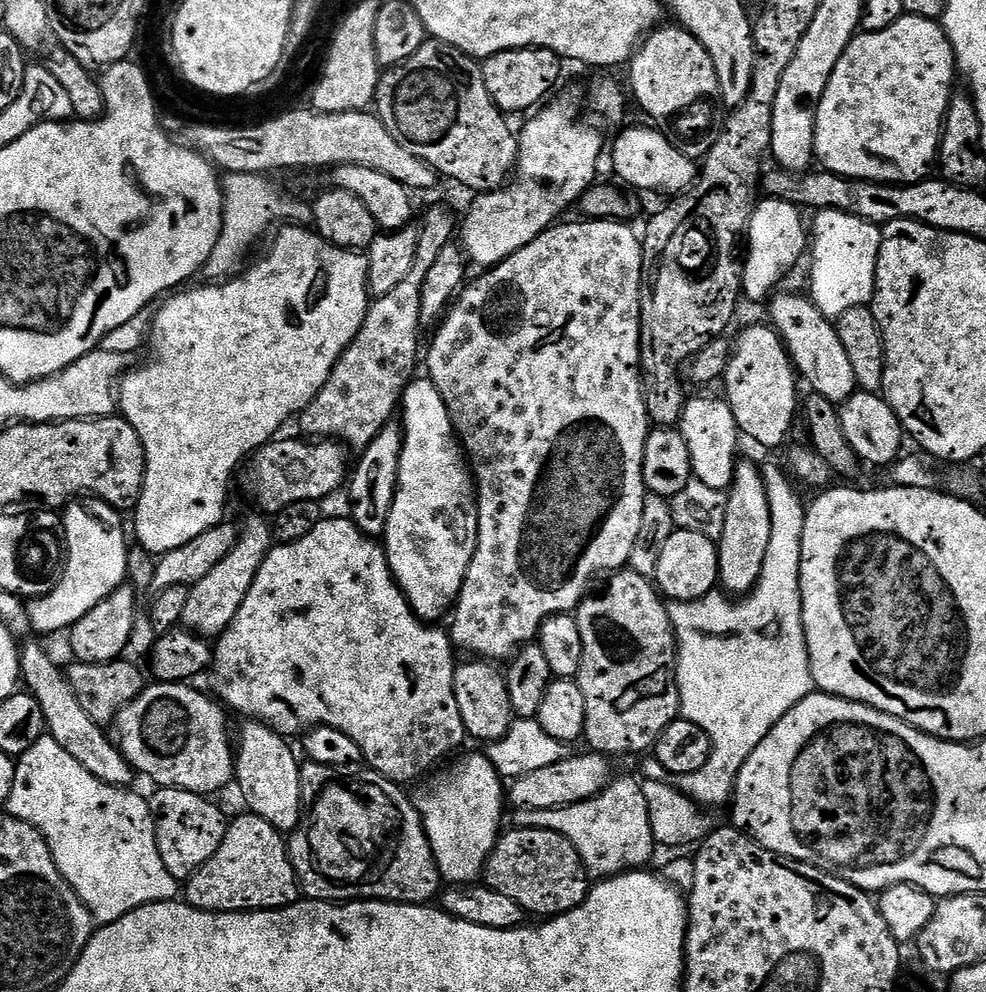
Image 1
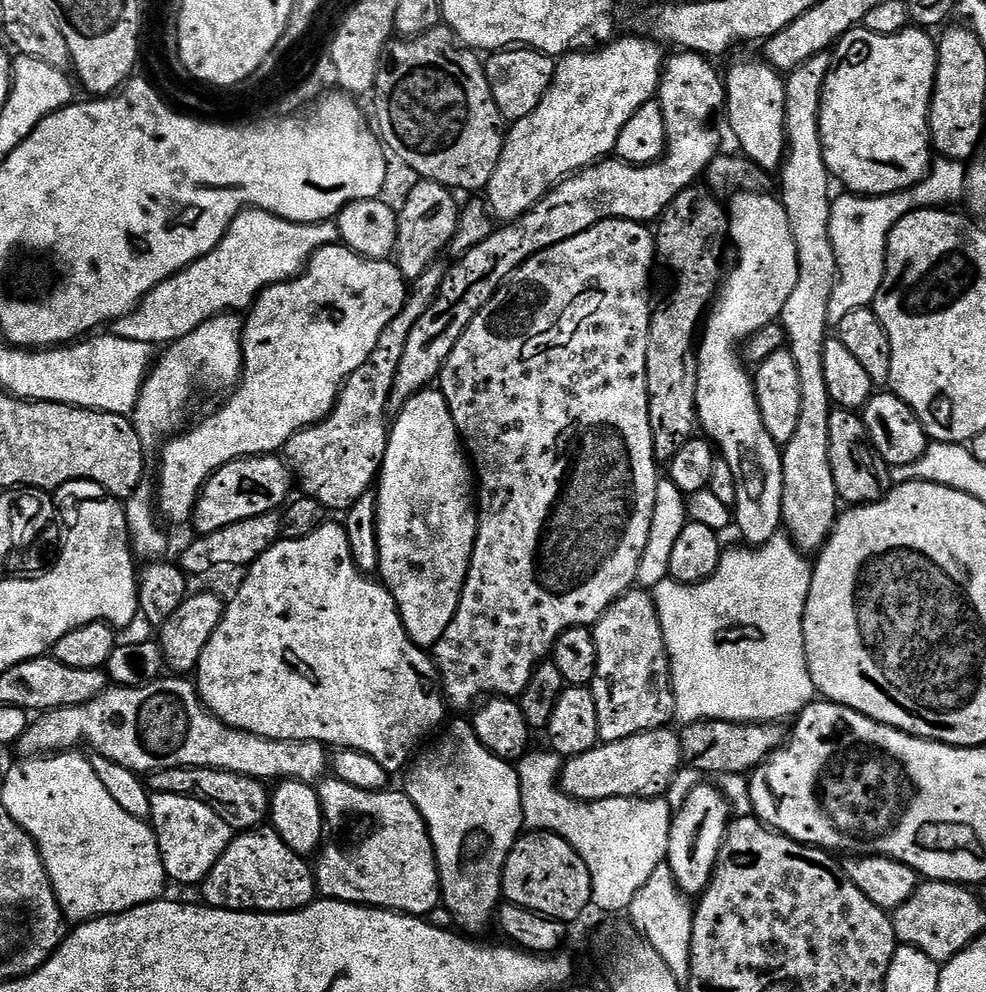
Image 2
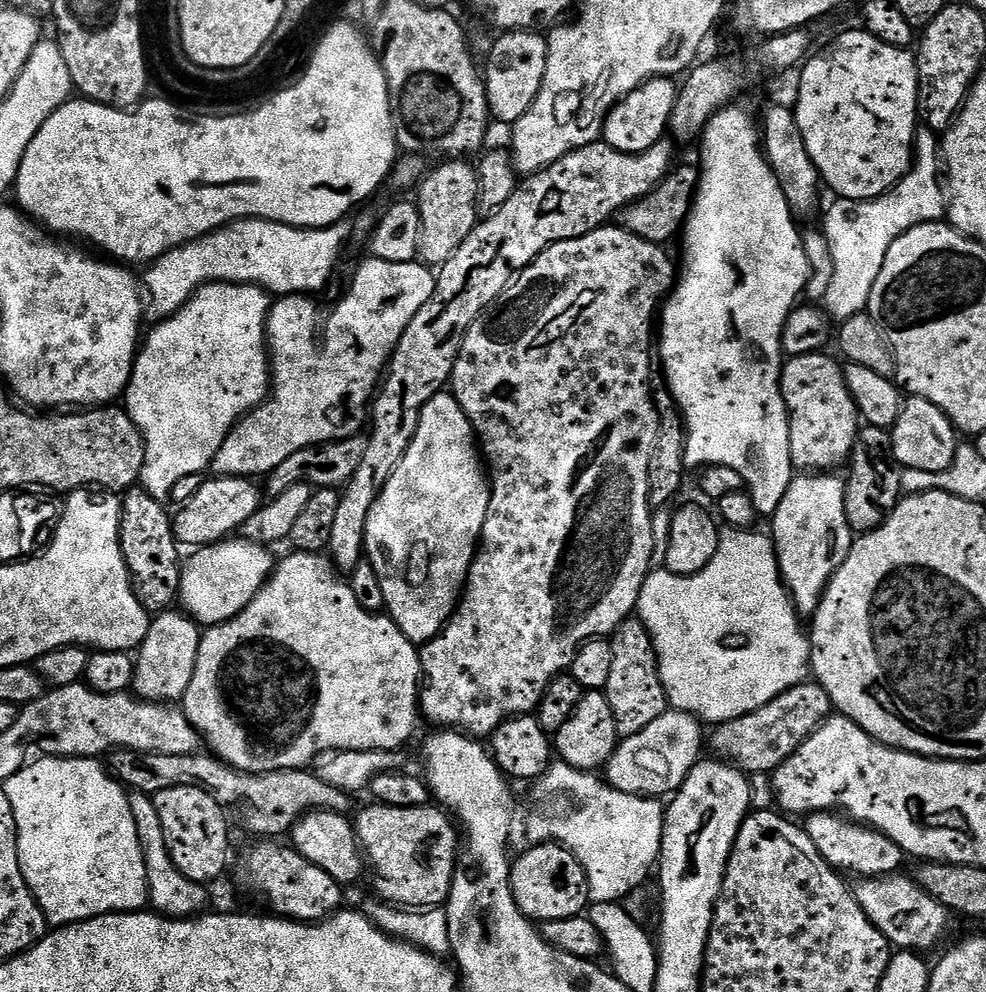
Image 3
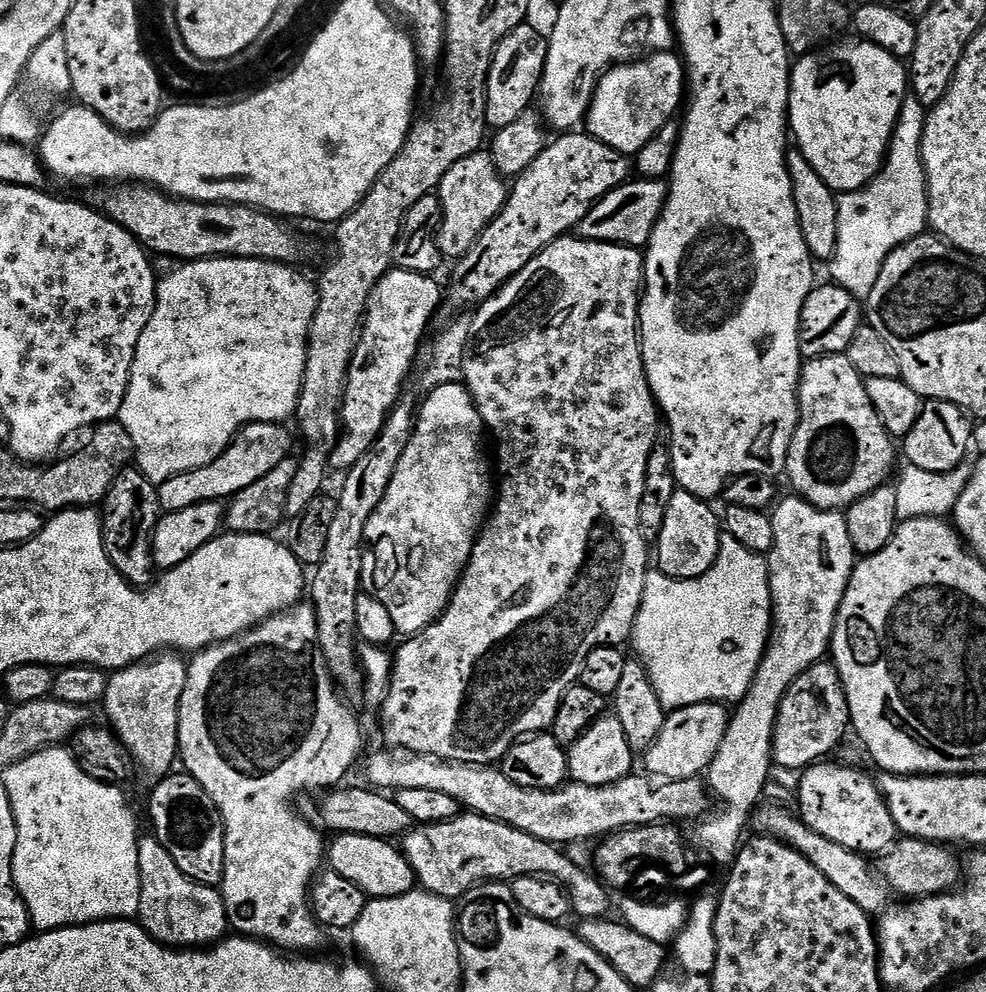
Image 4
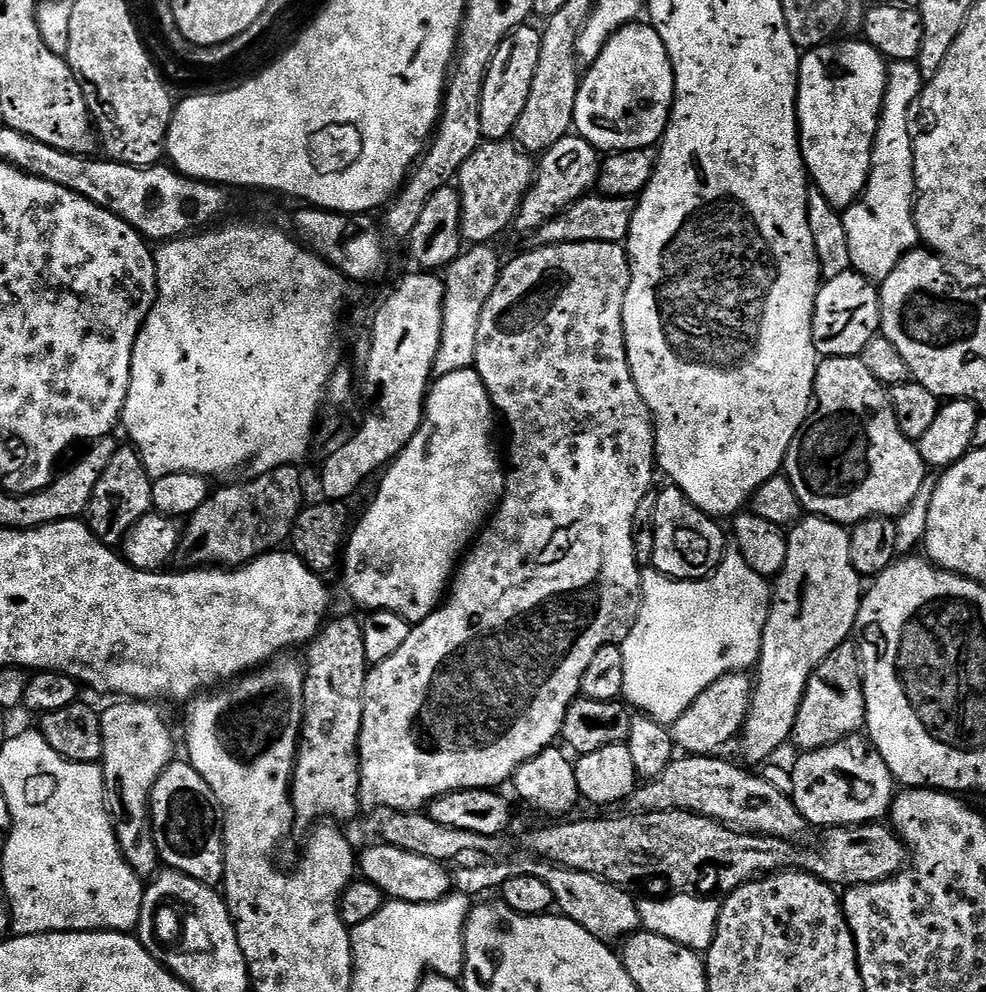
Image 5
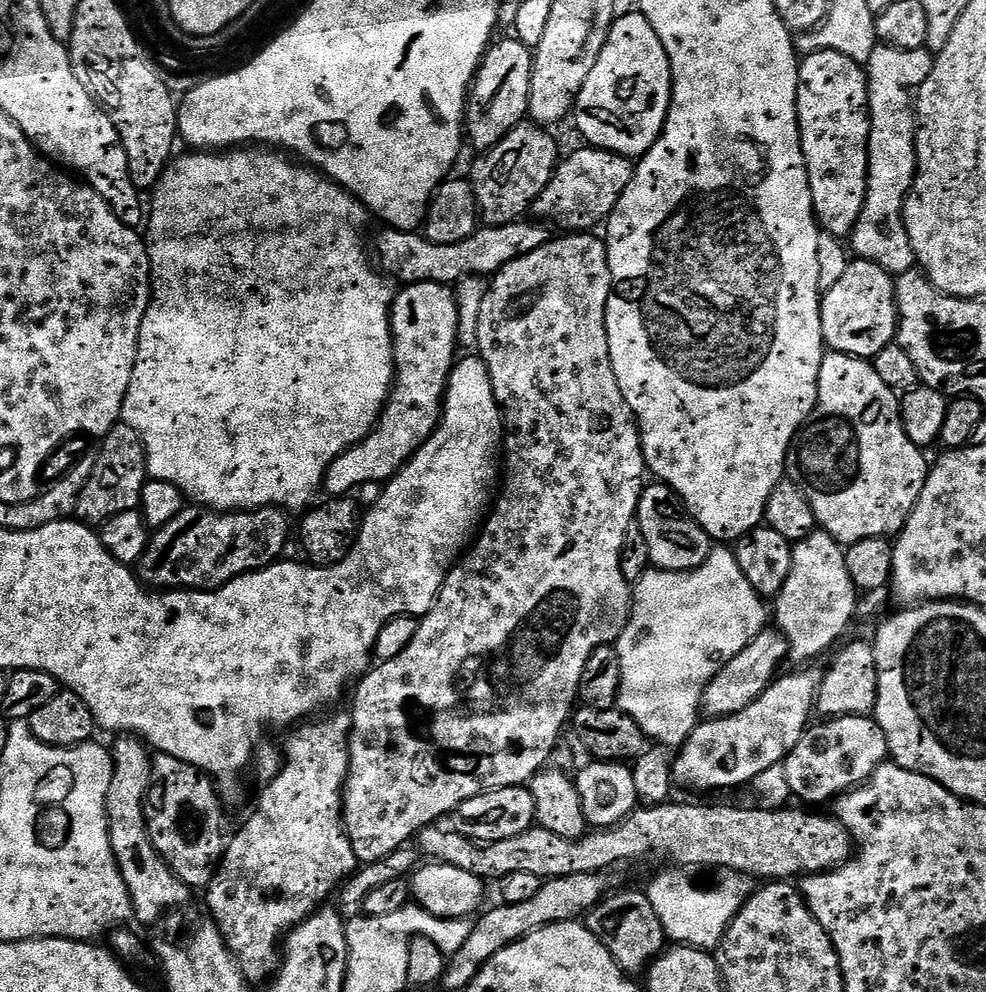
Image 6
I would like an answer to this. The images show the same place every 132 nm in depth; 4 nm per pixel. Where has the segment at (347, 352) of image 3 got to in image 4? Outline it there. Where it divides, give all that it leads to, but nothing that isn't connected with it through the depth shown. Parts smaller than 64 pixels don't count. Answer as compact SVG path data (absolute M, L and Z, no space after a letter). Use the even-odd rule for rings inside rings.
M393 267L392 271L380 279L378 286L374 286L370 294L368 312L364 316L364 326L360 330L360 340L356 344L354 358L348 371L348 381L344 387L344 400L340 409L342 431L337 435L336 445L332 448L330 464L335 471L337 468L337 473L347 472L354 466L354 462L358 462L358 458L362 458L362 454L366 454L366 450L374 442L374 438L378 438L386 418L405 391L404 383L407 382L408 375L412 372L412 363L420 352L424 331L432 320L432 311L442 304L442 288L432 279L431 275L422 272ZM248 424L241 428L231 446L218 458L214 458L214 462L198 470L179 472L174 478L158 485L161 513L186 510L186 506L198 506L198 502L224 502L246 490L246 486L258 482L258 478L266 478L272 465L289 455L290 448L284 445L284 430L279 424Z

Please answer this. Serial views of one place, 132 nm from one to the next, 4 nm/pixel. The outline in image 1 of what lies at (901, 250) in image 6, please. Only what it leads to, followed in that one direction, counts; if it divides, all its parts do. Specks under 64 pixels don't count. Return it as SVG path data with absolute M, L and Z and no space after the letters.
M822 208L815 213L816 221L810 224L810 260L812 256L812 292L810 298L822 310L826 319L835 322L846 310L865 307L876 292L876 267L880 253L882 228L861 216L843 212L838 208Z

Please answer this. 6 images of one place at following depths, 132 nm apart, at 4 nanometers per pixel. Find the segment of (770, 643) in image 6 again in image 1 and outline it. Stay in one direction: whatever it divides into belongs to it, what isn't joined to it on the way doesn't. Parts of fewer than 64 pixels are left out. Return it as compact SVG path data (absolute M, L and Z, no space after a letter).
M584 750L581 756L565 755L563 760L550 766L542 766L542 770L528 772L524 776L515 777L507 789L506 796L516 810L532 809L534 811L550 811L564 808L569 804L582 803L594 798L608 787L613 779L613 761L609 757L591 750Z

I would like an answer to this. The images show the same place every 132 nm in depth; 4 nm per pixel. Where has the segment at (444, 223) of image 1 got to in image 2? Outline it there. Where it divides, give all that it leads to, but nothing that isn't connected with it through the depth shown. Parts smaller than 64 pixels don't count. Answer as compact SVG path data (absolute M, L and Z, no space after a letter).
M440 262L432 264L417 280L411 281L404 309L398 318L394 318L394 322L390 322L390 326L386 326L386 330L382 330L382 338L374 354L370 354L370 358L366 358L366 362L362 362L362 366L350 374L332 413L309 428L295 432L283 446L283 459L292 469L299 491L322 502L329 513L347 513L348 508L354 506L354 502L358 502L358 498L362 498L362 494L366 494L377 483L388 445L388 399L398 374L398 362L402 362L410 330L414 330L418 318L430 310L442 286L446 271L445 265L442 265Z

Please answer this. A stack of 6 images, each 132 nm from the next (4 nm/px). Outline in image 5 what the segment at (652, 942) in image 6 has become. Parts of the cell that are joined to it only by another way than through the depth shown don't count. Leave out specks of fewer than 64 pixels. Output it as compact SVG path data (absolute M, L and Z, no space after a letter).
M519 854L513 860L497 859L492 864L476 864L473 868L464 868L455 873L454 888L469 898L476 898L479 892L498 890L510 878L529 876L542 878L546 886L550 886L555 907L568 920L578 922L594 938L605 942L623 941L641 931L640 906L637 897L632 897L627 887L611 884L594 874L579 872L573 868L561 868L559 864L552 864L549 860L541 860L531 854Z

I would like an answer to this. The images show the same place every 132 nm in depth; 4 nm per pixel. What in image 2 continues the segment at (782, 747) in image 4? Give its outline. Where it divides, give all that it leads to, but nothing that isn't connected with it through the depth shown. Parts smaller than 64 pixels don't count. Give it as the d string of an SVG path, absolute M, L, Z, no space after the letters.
M693 720L679 729L680 759L685 765L709 777L748 774L767 761L786 743L786 728L780 722L735 724L729 720Z

